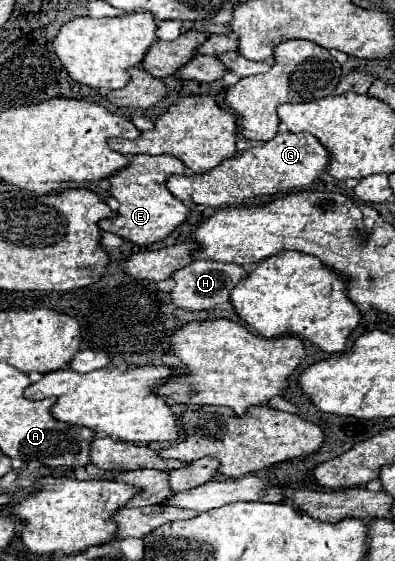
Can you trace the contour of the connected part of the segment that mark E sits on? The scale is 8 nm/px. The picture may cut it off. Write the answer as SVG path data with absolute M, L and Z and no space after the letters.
M171 155L131 157L127 167L113 173L113 177L107 177L111 185L109 195L115 197L121 205L117 215L111 219L103 219L99 227L137 245L151 245L155 241L165 239L189 215L189 207L185 207L177 197L173 197L165 187L165 179L173 173L185 173L185 165L177 161L177 157Z

